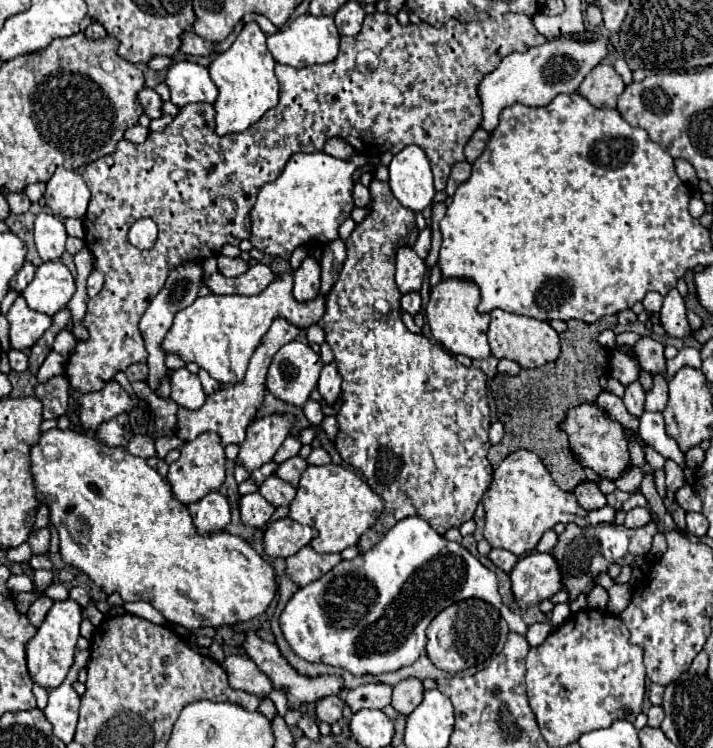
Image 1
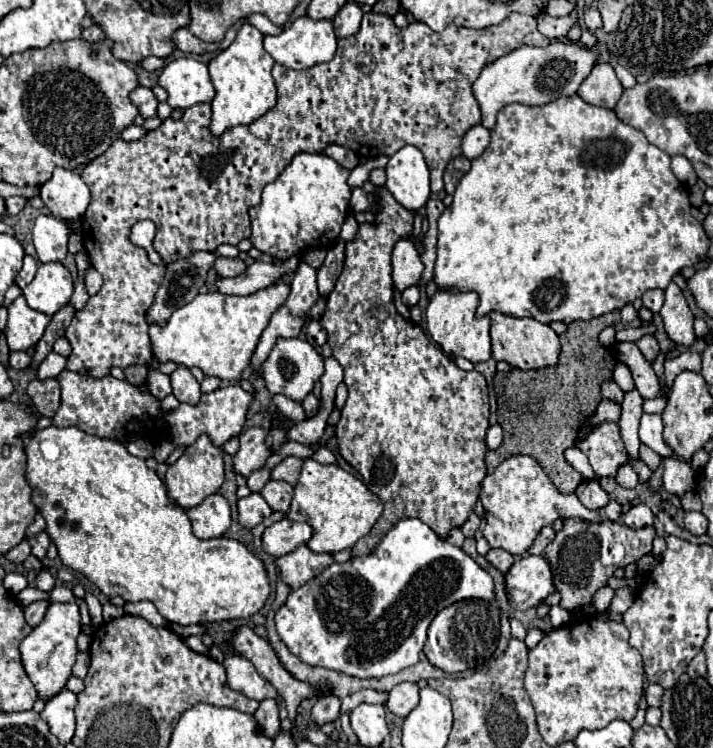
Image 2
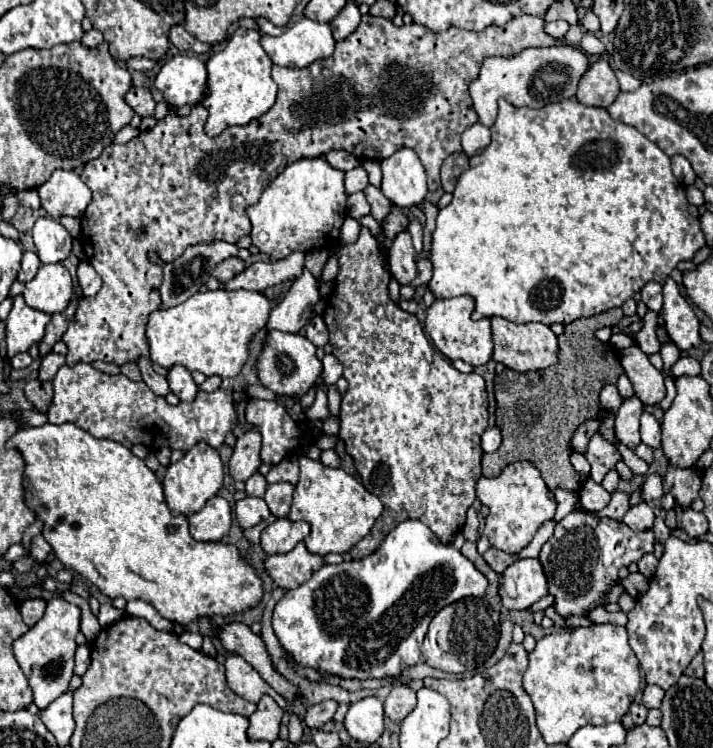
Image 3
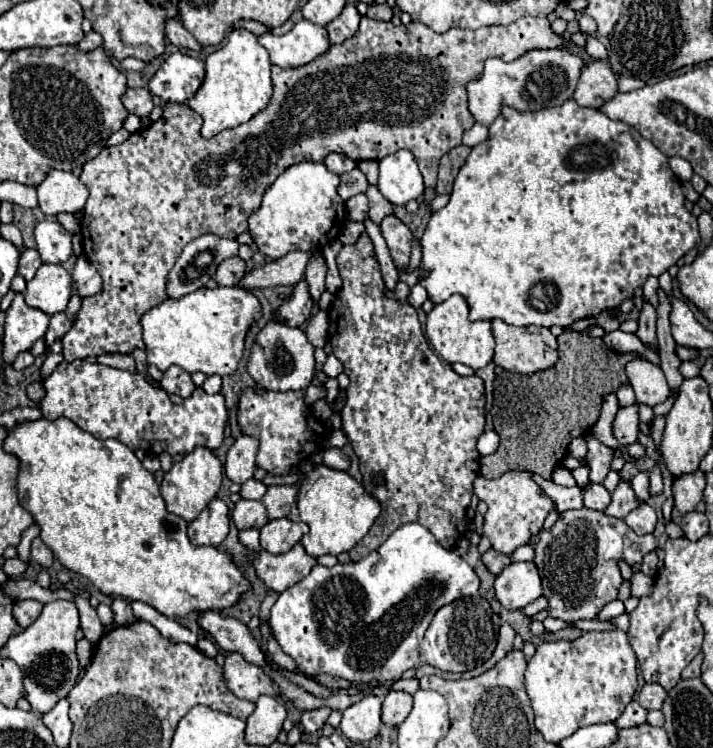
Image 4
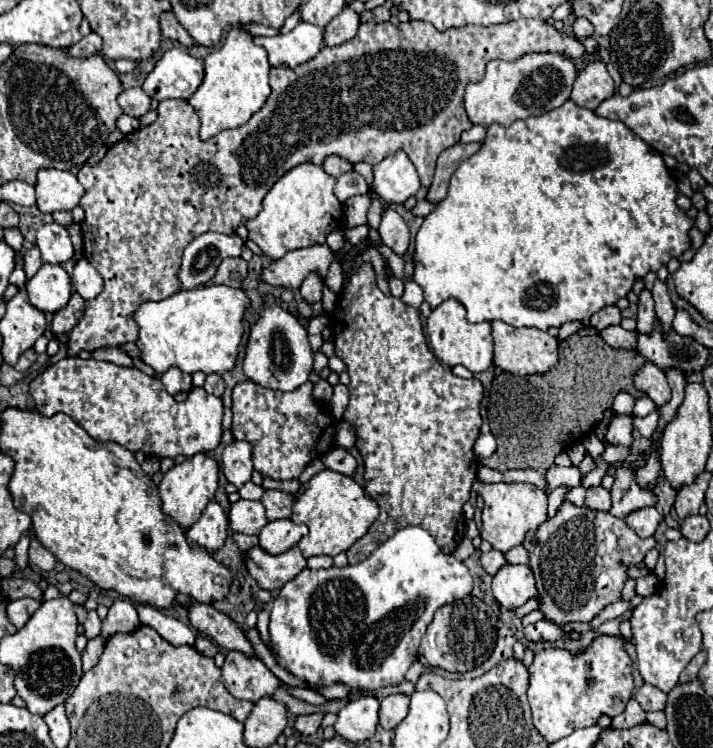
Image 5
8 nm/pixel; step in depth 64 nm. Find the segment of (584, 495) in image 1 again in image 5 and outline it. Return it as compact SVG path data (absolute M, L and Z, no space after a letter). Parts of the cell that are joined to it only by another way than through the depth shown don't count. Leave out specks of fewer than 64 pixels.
M602 486L586 490L586 506L592 510L608 510L610 508L610 492Z

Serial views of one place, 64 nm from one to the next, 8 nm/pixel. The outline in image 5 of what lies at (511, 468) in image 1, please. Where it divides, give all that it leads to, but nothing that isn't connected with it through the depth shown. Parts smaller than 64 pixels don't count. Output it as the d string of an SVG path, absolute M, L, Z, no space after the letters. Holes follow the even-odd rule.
M618 468L614 474L614 506L610 514L616 518L626 518L630 512L656 506L658 498L652 488L642 488L636 482L636 472L630 468ZM474 484L474 490L484 498L482 508L482 540L488 540L492 548L508 552L510 548L522 544L528 530L538 528L546 518L548 496L532 484Z

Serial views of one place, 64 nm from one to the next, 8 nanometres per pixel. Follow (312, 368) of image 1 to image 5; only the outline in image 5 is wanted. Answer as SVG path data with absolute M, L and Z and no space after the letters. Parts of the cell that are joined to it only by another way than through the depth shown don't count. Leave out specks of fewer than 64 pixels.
M268 296L264 308L260 310L260 318L250 328L250 338L246 344L246 356L242 364L244 374L264 388L292 392L308 380L312 372L312 362L314 354L308 342L306 328L298 322L296 316L284 310L274 296Z

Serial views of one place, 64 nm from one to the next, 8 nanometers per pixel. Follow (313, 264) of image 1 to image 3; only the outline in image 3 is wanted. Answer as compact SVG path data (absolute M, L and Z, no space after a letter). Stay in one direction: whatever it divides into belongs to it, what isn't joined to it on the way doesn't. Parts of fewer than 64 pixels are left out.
M304 270L302 276L292 282L286 298L272 308L266 328L278 328L282 332L300 332L312 318L312 310L318 300L318 282L308 270Z

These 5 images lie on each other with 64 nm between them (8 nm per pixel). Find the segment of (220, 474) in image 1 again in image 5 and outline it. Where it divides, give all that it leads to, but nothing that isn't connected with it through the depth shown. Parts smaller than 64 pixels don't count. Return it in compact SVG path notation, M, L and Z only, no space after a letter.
M196 454L196 456L188 458L186 462L176 464L174 468L170 468L164 474L164 478L158 486L160 500L162 500L162 512L168 514L170 518L174 518L182 526L182 530L188 530L192 524L198 522L206 504L210 500L214 500L216 488L218 488L218 464L212 458L208 458L206 454Z

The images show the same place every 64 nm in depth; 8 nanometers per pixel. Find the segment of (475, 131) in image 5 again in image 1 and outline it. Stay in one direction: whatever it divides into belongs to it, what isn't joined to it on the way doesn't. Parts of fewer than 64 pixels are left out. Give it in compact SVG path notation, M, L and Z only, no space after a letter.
M478 128L474 134L472 134L472 138L466 142L466 146L464 146L464 156L466 156L466 160L468 162L474 162L480 154L482 154L482 150L486 148L486 144L488 144L488 138L490 138L490 134L484 130L484 128Z

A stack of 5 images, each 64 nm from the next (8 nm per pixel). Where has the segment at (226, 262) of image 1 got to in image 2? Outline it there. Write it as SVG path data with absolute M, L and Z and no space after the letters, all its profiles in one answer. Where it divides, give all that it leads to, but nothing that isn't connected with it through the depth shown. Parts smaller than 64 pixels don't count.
M218 258L214 264L214 270L220 278L232 278L246 270L246 264L240 258Z

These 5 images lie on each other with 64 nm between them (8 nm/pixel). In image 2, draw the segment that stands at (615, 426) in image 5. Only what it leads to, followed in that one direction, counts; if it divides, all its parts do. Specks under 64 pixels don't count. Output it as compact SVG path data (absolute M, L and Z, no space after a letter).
M632 390L624 396L622 400L622 414L618 420L620 436L626 446L626 452L630 458L638 458L638 448L640 448L640 438L638 438L638 426L640 426L640 416L642 416L642 396L638 390Z

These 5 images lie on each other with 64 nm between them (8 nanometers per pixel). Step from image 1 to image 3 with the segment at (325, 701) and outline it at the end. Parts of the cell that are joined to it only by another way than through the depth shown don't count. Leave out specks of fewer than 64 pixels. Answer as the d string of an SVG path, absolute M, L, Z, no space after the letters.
M326 700L322 704L310 706L308 712L306 712L306 716L304 716L306 726L312 728L312 730L320 730L328 720L332 720L336 708L338 708L338 704L334 704L334 700Z

